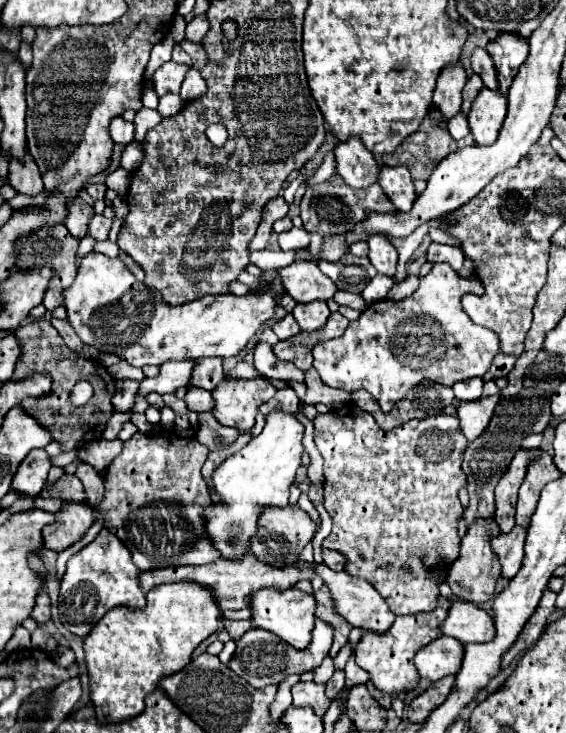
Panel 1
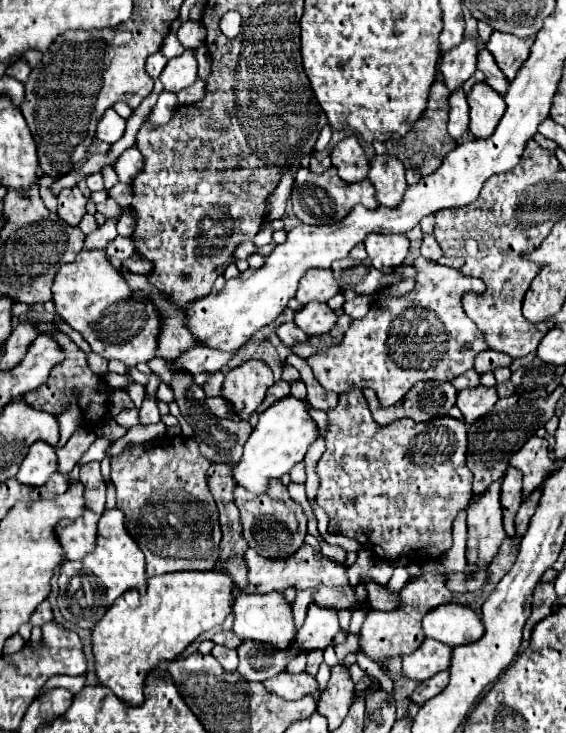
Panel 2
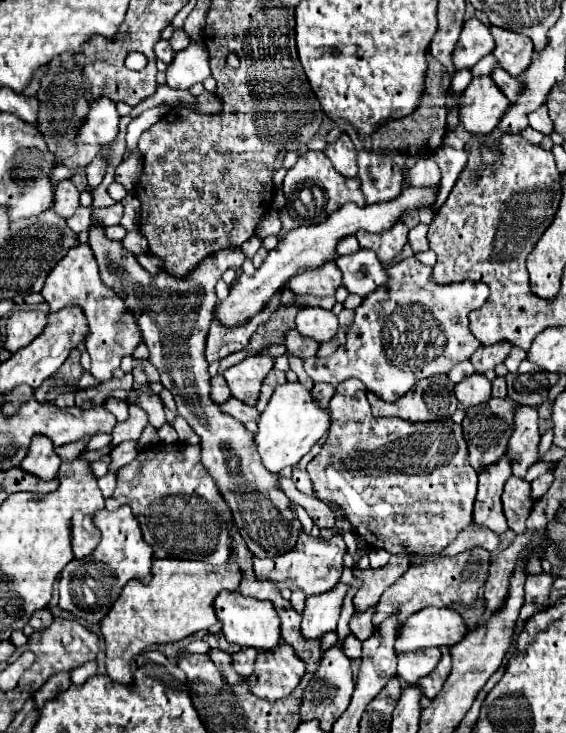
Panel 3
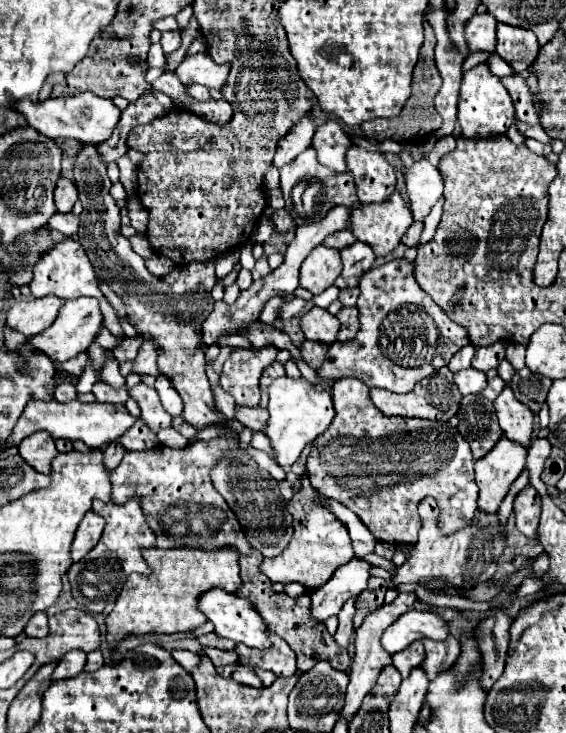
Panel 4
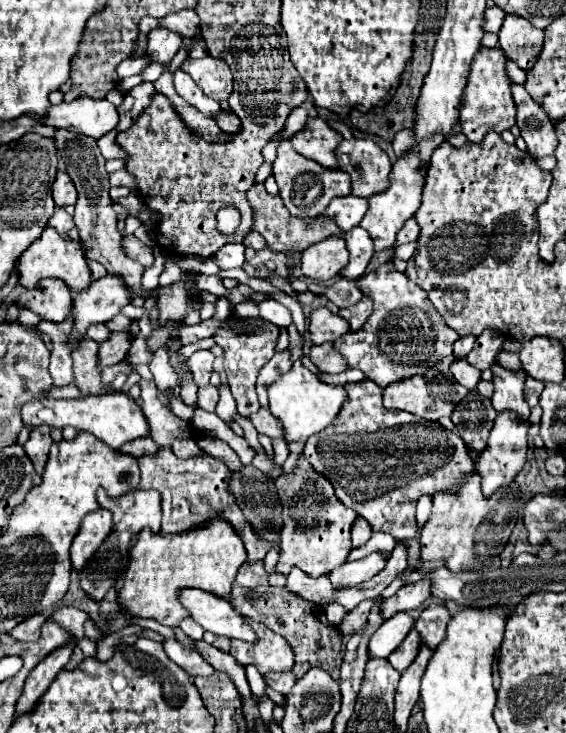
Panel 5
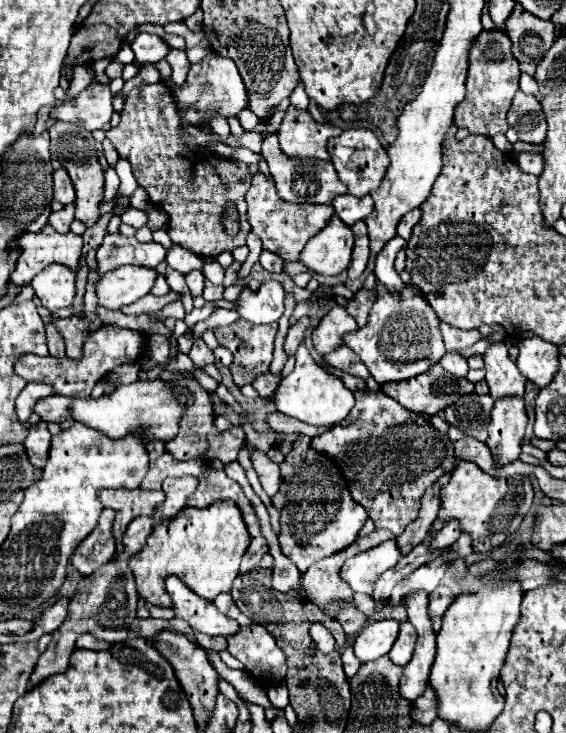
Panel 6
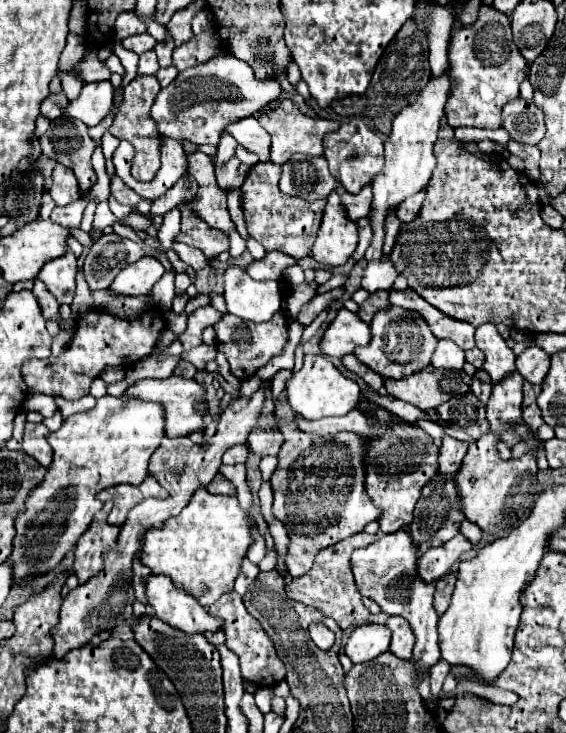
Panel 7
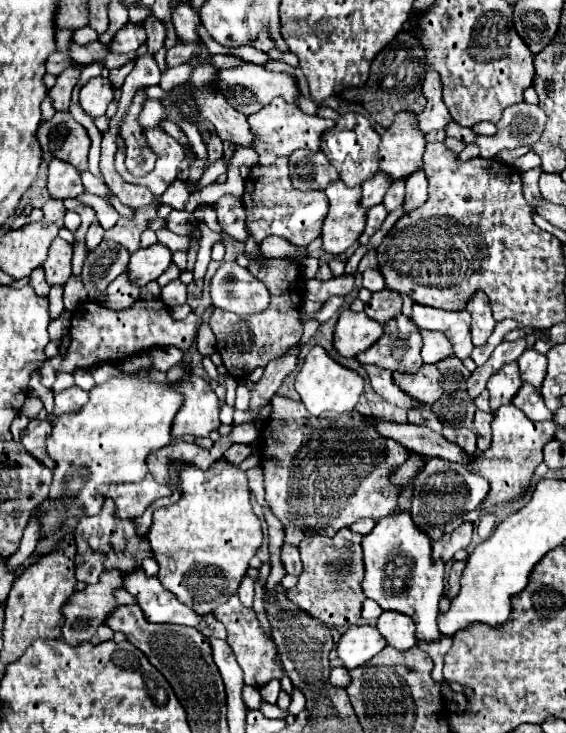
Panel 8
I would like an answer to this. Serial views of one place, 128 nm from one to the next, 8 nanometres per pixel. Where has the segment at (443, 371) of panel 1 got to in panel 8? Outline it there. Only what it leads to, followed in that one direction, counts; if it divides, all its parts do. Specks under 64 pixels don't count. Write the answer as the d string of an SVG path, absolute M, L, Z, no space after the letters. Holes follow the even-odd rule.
M400 314L392 322L384 324L382 338L374 342L368 350L360 352L356 358L362 364L374 364L392 372L418 372L422 366L420 348L422 338L416 324Z

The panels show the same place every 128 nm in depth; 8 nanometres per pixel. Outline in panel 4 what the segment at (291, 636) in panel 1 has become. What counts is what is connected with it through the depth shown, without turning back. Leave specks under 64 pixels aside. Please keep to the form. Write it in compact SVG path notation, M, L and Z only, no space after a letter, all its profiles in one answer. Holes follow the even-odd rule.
M212 588L200 594L198 610L214 624L214 632L220 638L230 638L254 648L266 648L270 644L264 620L248 600L242 600L236 594Z

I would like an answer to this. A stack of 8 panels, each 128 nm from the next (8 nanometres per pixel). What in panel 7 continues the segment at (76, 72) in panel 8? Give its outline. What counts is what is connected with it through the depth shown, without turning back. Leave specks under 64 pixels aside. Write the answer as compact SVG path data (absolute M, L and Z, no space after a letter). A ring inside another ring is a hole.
M50 94L48 100L42 102L40 112L42 112L46 118L54 120L54 118L60 118L66 108L68 108L68 98L66 98L66 94Z

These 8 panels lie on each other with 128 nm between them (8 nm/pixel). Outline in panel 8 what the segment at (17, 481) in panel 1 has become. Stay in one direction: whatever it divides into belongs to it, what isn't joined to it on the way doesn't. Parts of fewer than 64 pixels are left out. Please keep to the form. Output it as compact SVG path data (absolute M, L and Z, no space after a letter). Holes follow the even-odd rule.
M30 420L30 424L26 426L26 430L22 434L22 444L36 460L40 460L44 466L54 470L54 462L46 454L46 438L48 438L50 430L52 430L52 426L48 420Z

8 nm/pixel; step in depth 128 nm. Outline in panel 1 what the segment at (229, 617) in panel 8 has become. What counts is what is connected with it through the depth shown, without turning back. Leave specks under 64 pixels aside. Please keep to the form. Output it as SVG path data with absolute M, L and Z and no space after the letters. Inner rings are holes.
M296 682L292 686L292 696L294 696L294 706L310 706L318 716L324 716L330 702L324 696L324 686L312 682Z

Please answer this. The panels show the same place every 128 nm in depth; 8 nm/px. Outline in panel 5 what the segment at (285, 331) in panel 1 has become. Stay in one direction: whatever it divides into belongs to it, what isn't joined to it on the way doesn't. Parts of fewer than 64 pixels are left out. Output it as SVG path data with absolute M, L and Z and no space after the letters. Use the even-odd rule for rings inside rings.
M330 342L320 344L320 346L312 346L310 358L320 368L320 372L328 372L328 374L340 374L340 372L346 372L350 368L344 362L344 356Z

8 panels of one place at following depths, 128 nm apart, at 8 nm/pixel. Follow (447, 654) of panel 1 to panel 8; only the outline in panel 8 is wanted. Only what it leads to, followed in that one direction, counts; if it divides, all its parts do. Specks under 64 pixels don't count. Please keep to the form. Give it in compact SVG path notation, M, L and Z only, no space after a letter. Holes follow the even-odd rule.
M386 610L380 614L376 626L380 634L386 638L386 642L396 650L408 650L416 644L416 636L414 636L416 624L406 614Z

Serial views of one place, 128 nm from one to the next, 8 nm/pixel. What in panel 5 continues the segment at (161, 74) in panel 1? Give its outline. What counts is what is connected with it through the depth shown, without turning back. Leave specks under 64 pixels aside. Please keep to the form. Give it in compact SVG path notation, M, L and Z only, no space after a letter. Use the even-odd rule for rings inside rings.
M204 56L200 60L186 60L182 70L192 76L192 80L204 90L212 100L228 100L232 94L232 72L222 58Z

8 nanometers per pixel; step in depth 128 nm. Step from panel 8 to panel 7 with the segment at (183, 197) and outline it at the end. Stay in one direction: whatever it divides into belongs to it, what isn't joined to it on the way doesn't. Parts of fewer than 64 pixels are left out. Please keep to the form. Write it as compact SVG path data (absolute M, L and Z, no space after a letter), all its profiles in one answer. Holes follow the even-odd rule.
M118 174L110 176L110 194L120 202L120 204L128 204L128 206L138 206L144 198L140 198L140 194L136 194L132 188L124 186L122 178Z

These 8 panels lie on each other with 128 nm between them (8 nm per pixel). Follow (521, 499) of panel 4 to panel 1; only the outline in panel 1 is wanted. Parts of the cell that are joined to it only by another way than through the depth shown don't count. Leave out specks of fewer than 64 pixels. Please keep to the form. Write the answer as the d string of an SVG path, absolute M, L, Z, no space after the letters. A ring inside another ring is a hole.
M518 450L510 468L500 478L496 486L496 522L500 526L500 532L510 532L514 528L514 514L516 514L516 500L518 500L518 488L524 480L526 466L532 454L526 450Z

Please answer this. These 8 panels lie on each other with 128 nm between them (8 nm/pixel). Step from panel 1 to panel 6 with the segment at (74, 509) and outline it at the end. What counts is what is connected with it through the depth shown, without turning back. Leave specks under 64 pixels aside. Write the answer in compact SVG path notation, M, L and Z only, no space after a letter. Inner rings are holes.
M104 508L96 528L74 550L72 566L82 576L94 574L100 566L104 566L114 556L116 544L114 544L114 536L112 536L112 530L110 530L112 520L114 520L114 510Z

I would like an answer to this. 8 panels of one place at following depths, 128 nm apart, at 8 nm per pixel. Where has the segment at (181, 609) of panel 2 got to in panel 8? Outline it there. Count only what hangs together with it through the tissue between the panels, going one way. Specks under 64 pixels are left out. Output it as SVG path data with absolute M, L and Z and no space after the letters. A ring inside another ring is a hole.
M224 458L214 462L208 470L200 470L198 466L180 466L180 488L180 500L172 506L158 508L148 532L148 540L160 564L158 578L162 586L178 596L180 590L184 590L184 578L188 578L188 582L200 582L200 586L220 586L220 590L224 590L224 582L240 582L248 570L250 558L256 556L262 544L262 524L250 504L244 470Z

